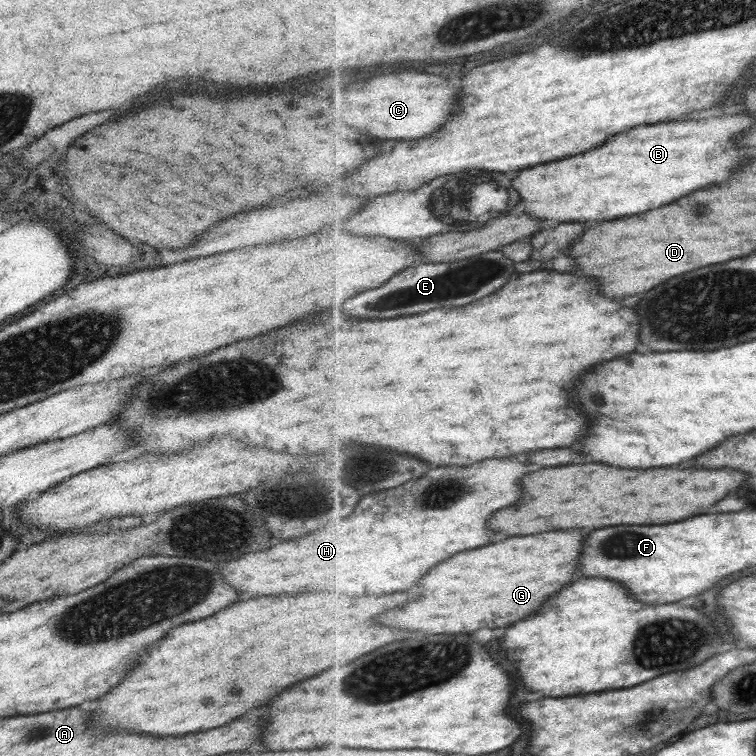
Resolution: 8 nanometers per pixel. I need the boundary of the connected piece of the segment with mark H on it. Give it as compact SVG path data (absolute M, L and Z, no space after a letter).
M515 458L483 460L473 466L445 466L429 470L417 480L391 488L387 496L385 492L365 496L347 520L333 520L311 534L275 544L269 550L221 562L219 572L227 584L251 596L283 592L295 594L305 590L351 592L353 596L405 592L439 562L445 562L459 552L489 544L495 536L495 532L487 526L491 516L497 510L515 504L523 496L521 478L527 474L527 464Z

